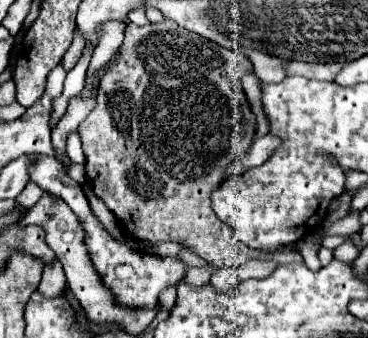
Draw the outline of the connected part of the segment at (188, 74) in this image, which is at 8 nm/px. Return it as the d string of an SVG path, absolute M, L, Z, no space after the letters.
M174 21L138 27L128 23L118 65L100 83L96 109L78 129L86 155L86 177L94 193L104 199L124 229L146 241L186 241L196 255L218 267L242 267L248 259L272 259L278 265L300 261L300 253L286 247L280 251L258 251L242 245L230 227L212 211L210 195L222 183L232 161L246 155L256 139L256 115L240 89L240 77L252 71L252 63L238 51L182 29Z

